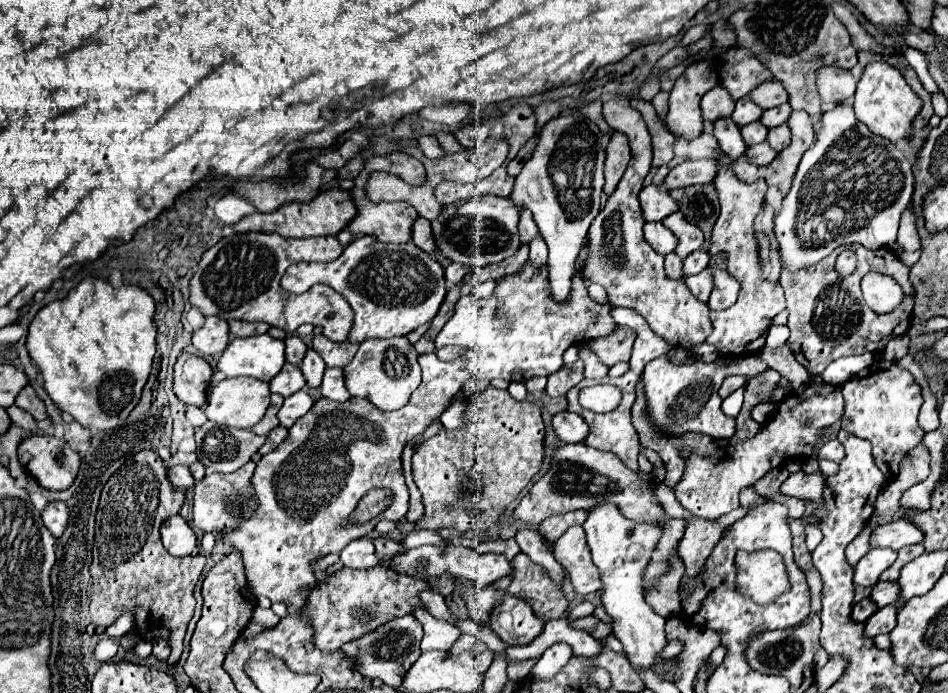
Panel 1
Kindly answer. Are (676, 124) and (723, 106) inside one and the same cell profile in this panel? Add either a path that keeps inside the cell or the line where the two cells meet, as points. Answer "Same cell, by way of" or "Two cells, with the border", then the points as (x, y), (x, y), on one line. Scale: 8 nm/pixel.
Two cells, with the border (704, 120), (700, 108), (701, 99), (703, 98), (703, 95), (707, 93), (707, 91), (710, 91), (711, 89), (714, 89), (716, 86), (718, 86)

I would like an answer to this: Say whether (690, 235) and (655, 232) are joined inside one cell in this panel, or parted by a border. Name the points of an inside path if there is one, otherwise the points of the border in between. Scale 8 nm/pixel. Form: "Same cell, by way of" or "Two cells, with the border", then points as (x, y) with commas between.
Two cells, with the border (663, 222), (663, 225), (665, 225), (667, 229), (670, 229), (675, 234), (675, 237), (677, 237), (678, 239), (678, 245), (675, 249), (675, 252)

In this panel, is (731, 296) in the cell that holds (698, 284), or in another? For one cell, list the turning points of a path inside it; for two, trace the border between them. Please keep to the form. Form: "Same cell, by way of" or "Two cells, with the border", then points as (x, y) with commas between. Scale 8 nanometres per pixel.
Two cells, with the border (707, 304), (713, 288), (713, 276), (710, 266)

